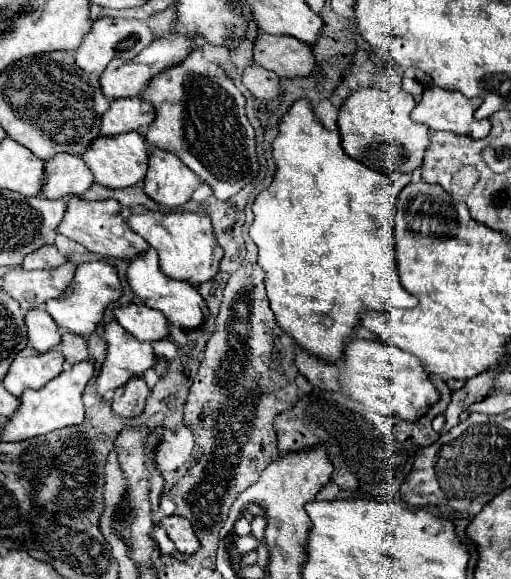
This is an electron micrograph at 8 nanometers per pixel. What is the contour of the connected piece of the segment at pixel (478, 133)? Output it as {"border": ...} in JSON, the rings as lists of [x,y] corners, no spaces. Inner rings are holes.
{"border":[[[426,87],[422,93],[422,99],[412,109],[410,117],[418,123],[424,123],[430,131],[450,131],[456,135],[468,135],[474,139],[484,139],[490,133],[490,121],[474,121],[472,113],[478,109],[480,99],[466,99],[458,91],[448,91],[442,87]]]}

